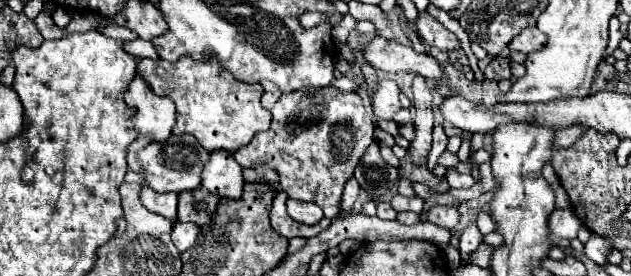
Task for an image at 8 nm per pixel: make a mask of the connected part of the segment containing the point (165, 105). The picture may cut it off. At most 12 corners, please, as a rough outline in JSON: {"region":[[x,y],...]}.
{"region":[[136,76],[126,94],[140,136],[164,142],[176,106]]}

